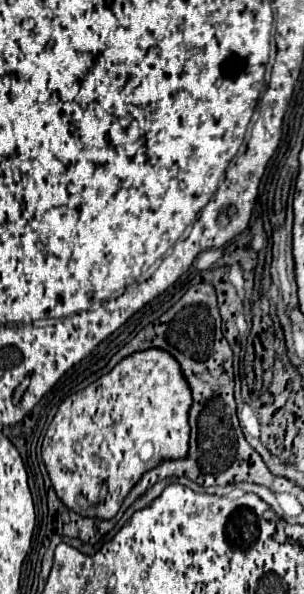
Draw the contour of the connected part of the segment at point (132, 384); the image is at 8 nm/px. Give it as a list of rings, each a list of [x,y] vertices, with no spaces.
[[[164,350],[136,352],[124,358],[98,382],[66,398],[58,408],[42,444],[42,460],[58,498],[80,516],[98,516],[102,520],[112,518],[120,510],[124,496],[146,470],[158,466],[166,458],[170,460],[186,456],[190,404],[192,394],[186,378],[182,376],[178,362]]]

